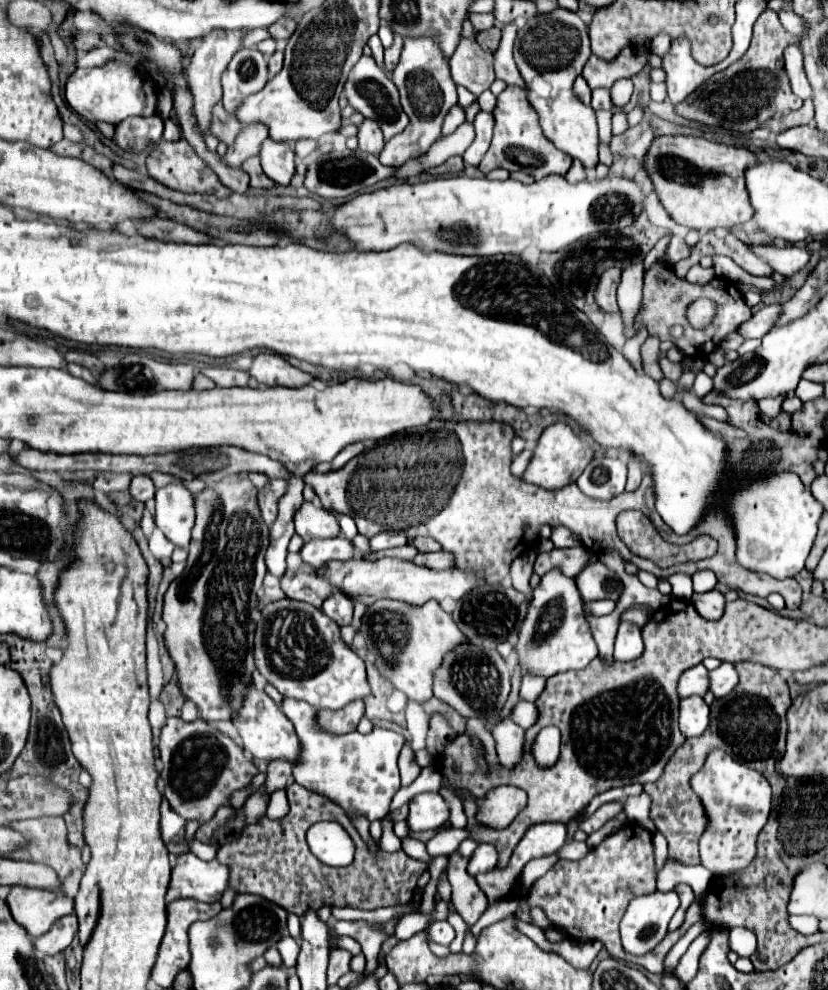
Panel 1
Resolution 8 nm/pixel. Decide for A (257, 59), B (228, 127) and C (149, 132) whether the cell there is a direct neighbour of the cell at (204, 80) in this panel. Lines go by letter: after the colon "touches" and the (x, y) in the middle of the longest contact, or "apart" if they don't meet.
A: touches (224, 71)
B: touches (210, 115)
C: apart

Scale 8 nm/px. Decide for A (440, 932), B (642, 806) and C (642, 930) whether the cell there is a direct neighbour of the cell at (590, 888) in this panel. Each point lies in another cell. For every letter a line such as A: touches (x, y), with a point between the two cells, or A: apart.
A: apart
B: touches (641, 825)
C: touches (624, 914)

